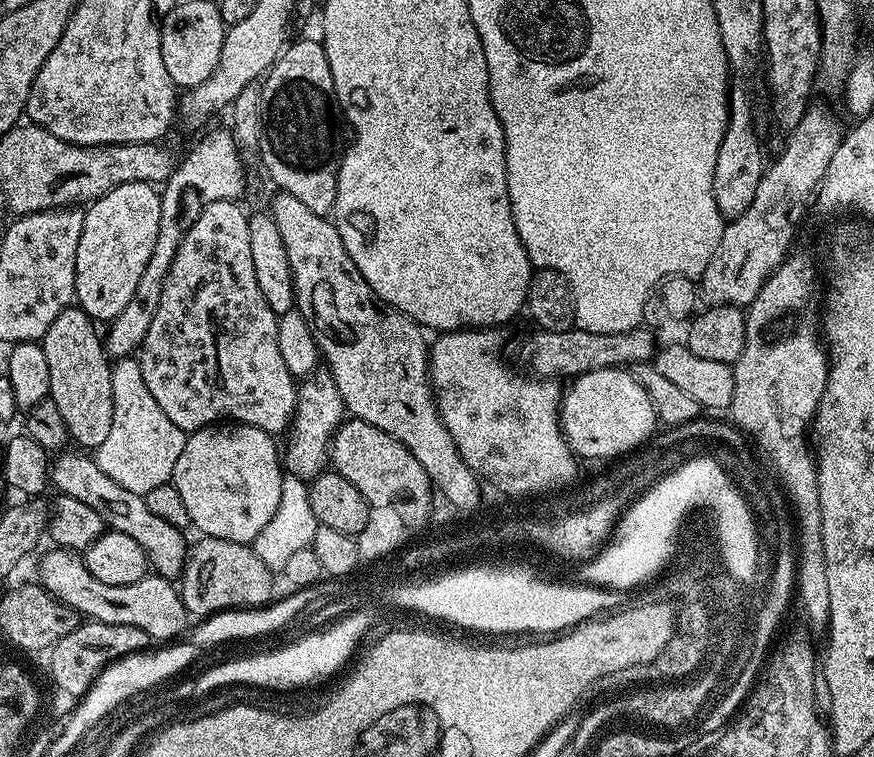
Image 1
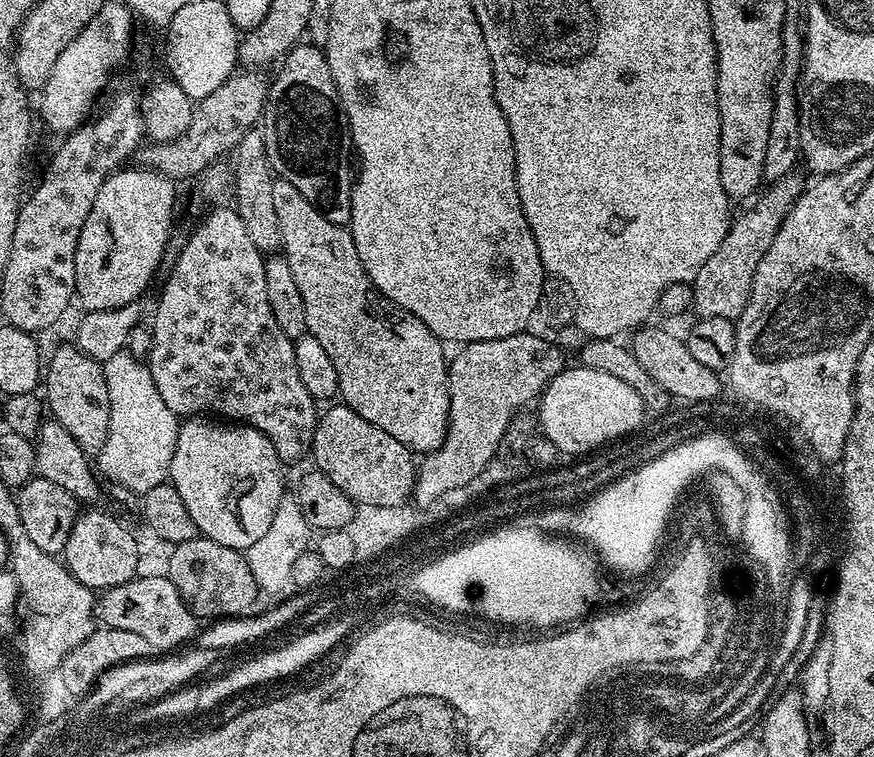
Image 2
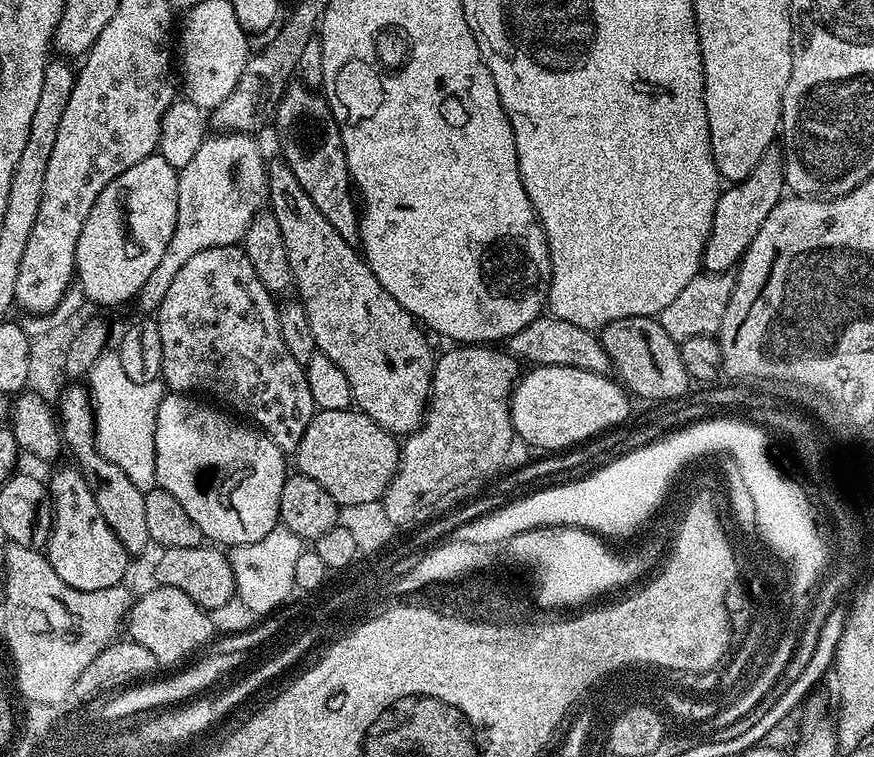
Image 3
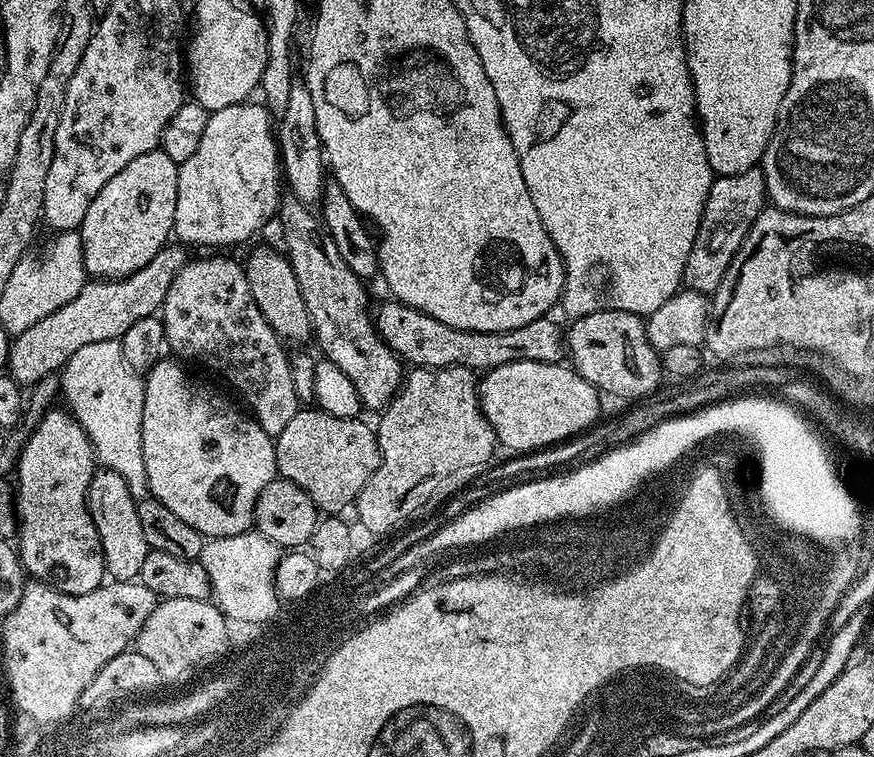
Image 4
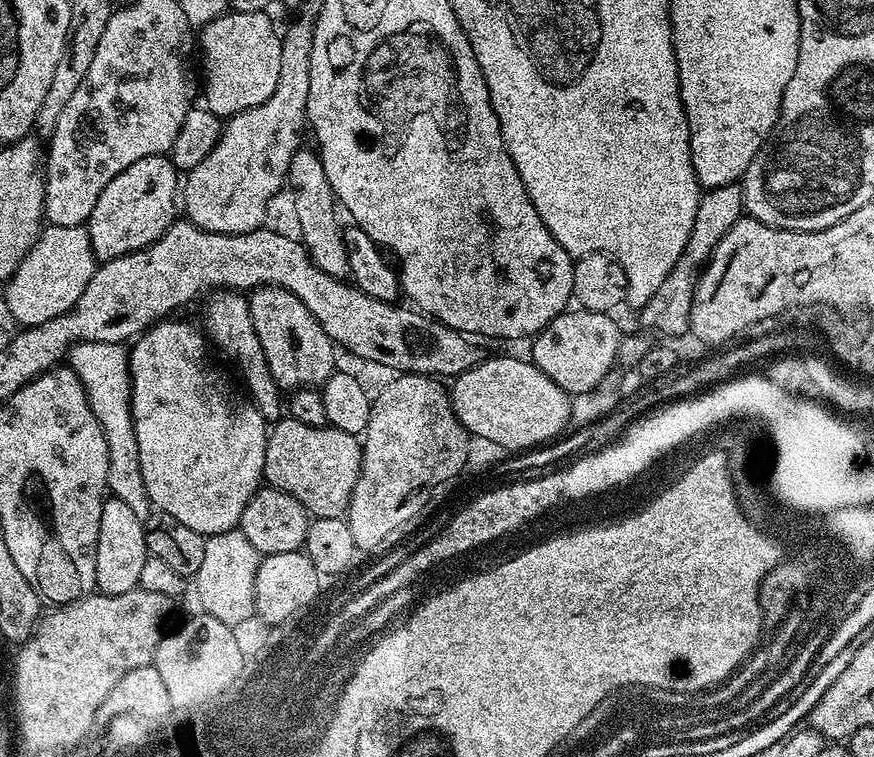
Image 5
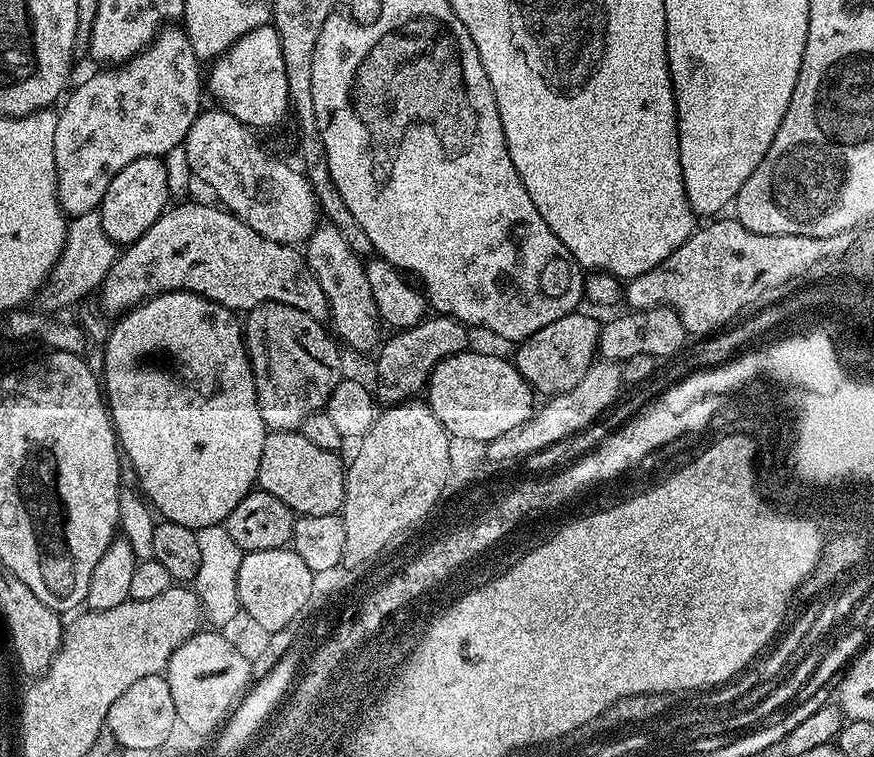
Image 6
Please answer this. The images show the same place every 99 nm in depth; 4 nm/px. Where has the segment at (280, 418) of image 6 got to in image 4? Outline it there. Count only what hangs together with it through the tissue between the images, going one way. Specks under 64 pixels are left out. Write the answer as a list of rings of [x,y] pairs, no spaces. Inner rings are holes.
[[[256,248],[244,264],[244,273],[250,282],[250,294],[258,302],[258,310],[270,322],[270,326],[280,335],[281,341],[304,340],[313,335],[310,314],[302,298],[302,289],[295,277],[291,262],[279,248]]]

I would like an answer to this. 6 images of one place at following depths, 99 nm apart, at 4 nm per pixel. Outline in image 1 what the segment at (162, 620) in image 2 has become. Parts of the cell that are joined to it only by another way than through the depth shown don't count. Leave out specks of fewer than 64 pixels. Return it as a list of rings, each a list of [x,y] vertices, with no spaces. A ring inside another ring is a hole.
[[[52,551],[56,552],[48,552],[44,556],[38,583],[50,595],[75,609],[81,617],[110,622],[114,626],[138,626],[138,630],[146,630],[153,641],[160,640],[156,642],[175,641],[180,636],[179,632],[189,627],[190,617],[184,608],[179,587],[169,577],[149,574],[130,586],[106,586],[106,582],[98,582],[98,578],[90,574],[79,551]]]

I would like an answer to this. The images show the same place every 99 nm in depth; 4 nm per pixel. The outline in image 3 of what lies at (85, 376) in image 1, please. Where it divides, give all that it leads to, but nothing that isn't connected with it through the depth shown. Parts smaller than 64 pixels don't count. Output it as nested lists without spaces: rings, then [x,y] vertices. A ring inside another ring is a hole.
[[[80,382],[69,383],[58,396],[58,423],[62,433],[62,444],[65,449],[72,451],[75,463],[88,488],[94,494],[94,502],[98,502],[98,510],[102,510],[102,518],[106,518],[106,526],[114,530],[118,542],[129,554],[144,552],[150,548],[150,530],[146,530],[145,489],[136,488],[126,473],[114,462],[110,462],[98,450],[96,445],[96,410],[92,402],[92,394]]]

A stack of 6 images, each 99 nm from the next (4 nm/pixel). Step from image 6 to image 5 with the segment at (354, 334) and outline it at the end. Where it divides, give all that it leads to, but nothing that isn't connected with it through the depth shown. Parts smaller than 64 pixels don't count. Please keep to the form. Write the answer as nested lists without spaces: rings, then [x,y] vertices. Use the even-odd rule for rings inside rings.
[[[302,146],[292,156],[286,183],[292,192],[292,208],[300,230],[298,234],[308,256],[319,269],[336,279],[345,279],[350,274],[349,258],[346,256],[343,229],[338,226],[333,188],[326,178],[319,153],[309,148]]]

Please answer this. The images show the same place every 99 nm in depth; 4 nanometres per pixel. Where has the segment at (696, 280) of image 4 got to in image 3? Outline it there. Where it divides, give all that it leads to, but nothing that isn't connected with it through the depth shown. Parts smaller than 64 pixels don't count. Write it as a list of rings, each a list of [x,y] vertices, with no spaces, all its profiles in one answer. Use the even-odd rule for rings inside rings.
[[[779,147],[767,148],[754,170],[744,180],[737,180],[725,187],[714,210],[712,232],[704,247],[703,271],[731,273],[744,257],[744,251],[754,242],[762,222],[770,218],[770,210],[786,195],[784,183],[784,154]]]

